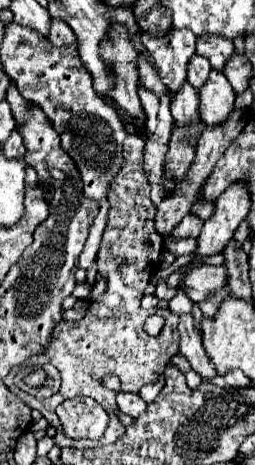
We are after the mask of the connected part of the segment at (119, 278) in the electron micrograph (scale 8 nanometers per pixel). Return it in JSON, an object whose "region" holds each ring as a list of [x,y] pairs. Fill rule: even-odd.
{"region":[[[129,135],[125,141],[123,141],[123,157],[125,157],[125,165],[121,167],[121,173],[117,175],[117,181],[113,181],[113,193],[109,195],[109,223],[107,223],[107,229],[105,229],[105,235],[103,235],[103,243],[101,243],[101,249],[99,249],[99,255],[97,255],[97,267],[99,267],[99,275],[107,279],[107,289],[105,293],[91,301],[89,309],[87,309],[87,315],[77,321],[77,323],[67,323],[67,321],[61,321],[61,325],[57,325],[57,329],[53,329],[53,337],[51,337],[51,343],[49,343],[49,349],[35,357],[37,363],[51,363],[59,369],[61,373],[61,389],[51,395],[49,399],[35,399],[31,395],[25,395],[29,397],[27,403],[31,405],[31,409],[37,409],[41,411],[41,415],[49,421],[51,427],[55,427],[55,445],[57,447],[81,447],[81,449],[87,449],[91,447],[89,441],[71,441],[63,435],[63,429],[61,429],[61,423],[59,423],[59,417],[55,413],[55,407],[61,405],[63,401],[67,399],[73,399],[73,397],[79,397],[79,395],[85,395],[85,397],[91,397],[95,399],[101,407],[105,407],[105,411],[109,413],[111,417],[111,423],[105,431],[105,435],[99,439],[101,445],[111,445],[117,441],[117,437],[121,437],[125,433],[125,425],[121,423],[117,411],[117,401],[115,401],[115,391],[111,389],[105,389],[103,385],[103,377],[107,375],[117,375],[119,381],[121,381],[121,389],[123,391],[139,391],[143,385],[149,385],[149,383],[155,383],[163,371],[165,371],[165,365],[167,361],[173,357],[173,355],[179,352],[179,334],[178,334],[178,324],[179,316],[174,316],[169,309],[164,312],[162,316],[165,318],[165,325],[158,335],[158,337],[151,337],[145,333],[143,325],[147,321],[147,317],[151,315],[151,311],[143,309],[141,307],[141,297],[143,297],[143,291],[145,287],[149,285],[149,279],[153,275],[153,271],[157,269],[157,265],[161,263],[163,259],[163,237],[157,233],[155,229],[155,211],[157,207],[151,203],[151,187],[149,187],[149,181],[147,181],[147,173],[143,169],[143,163],[145,163],[145,155],[143,155],[143,149],[145,149],[145,139],[143,137],[133,137]],[[121,261],[127,261],[127,267],[123,271],[117,271],[117,265]]]}

